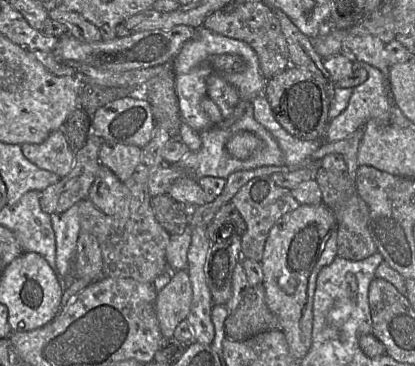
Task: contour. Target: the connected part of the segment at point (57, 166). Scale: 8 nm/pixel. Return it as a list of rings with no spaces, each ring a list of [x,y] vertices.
[[[61,129],[53,131],[40,144],[21,144],[21,150],[31,163],[40,169],[57,174],[60,178],[72,170],[76,153],[70,148]]]

